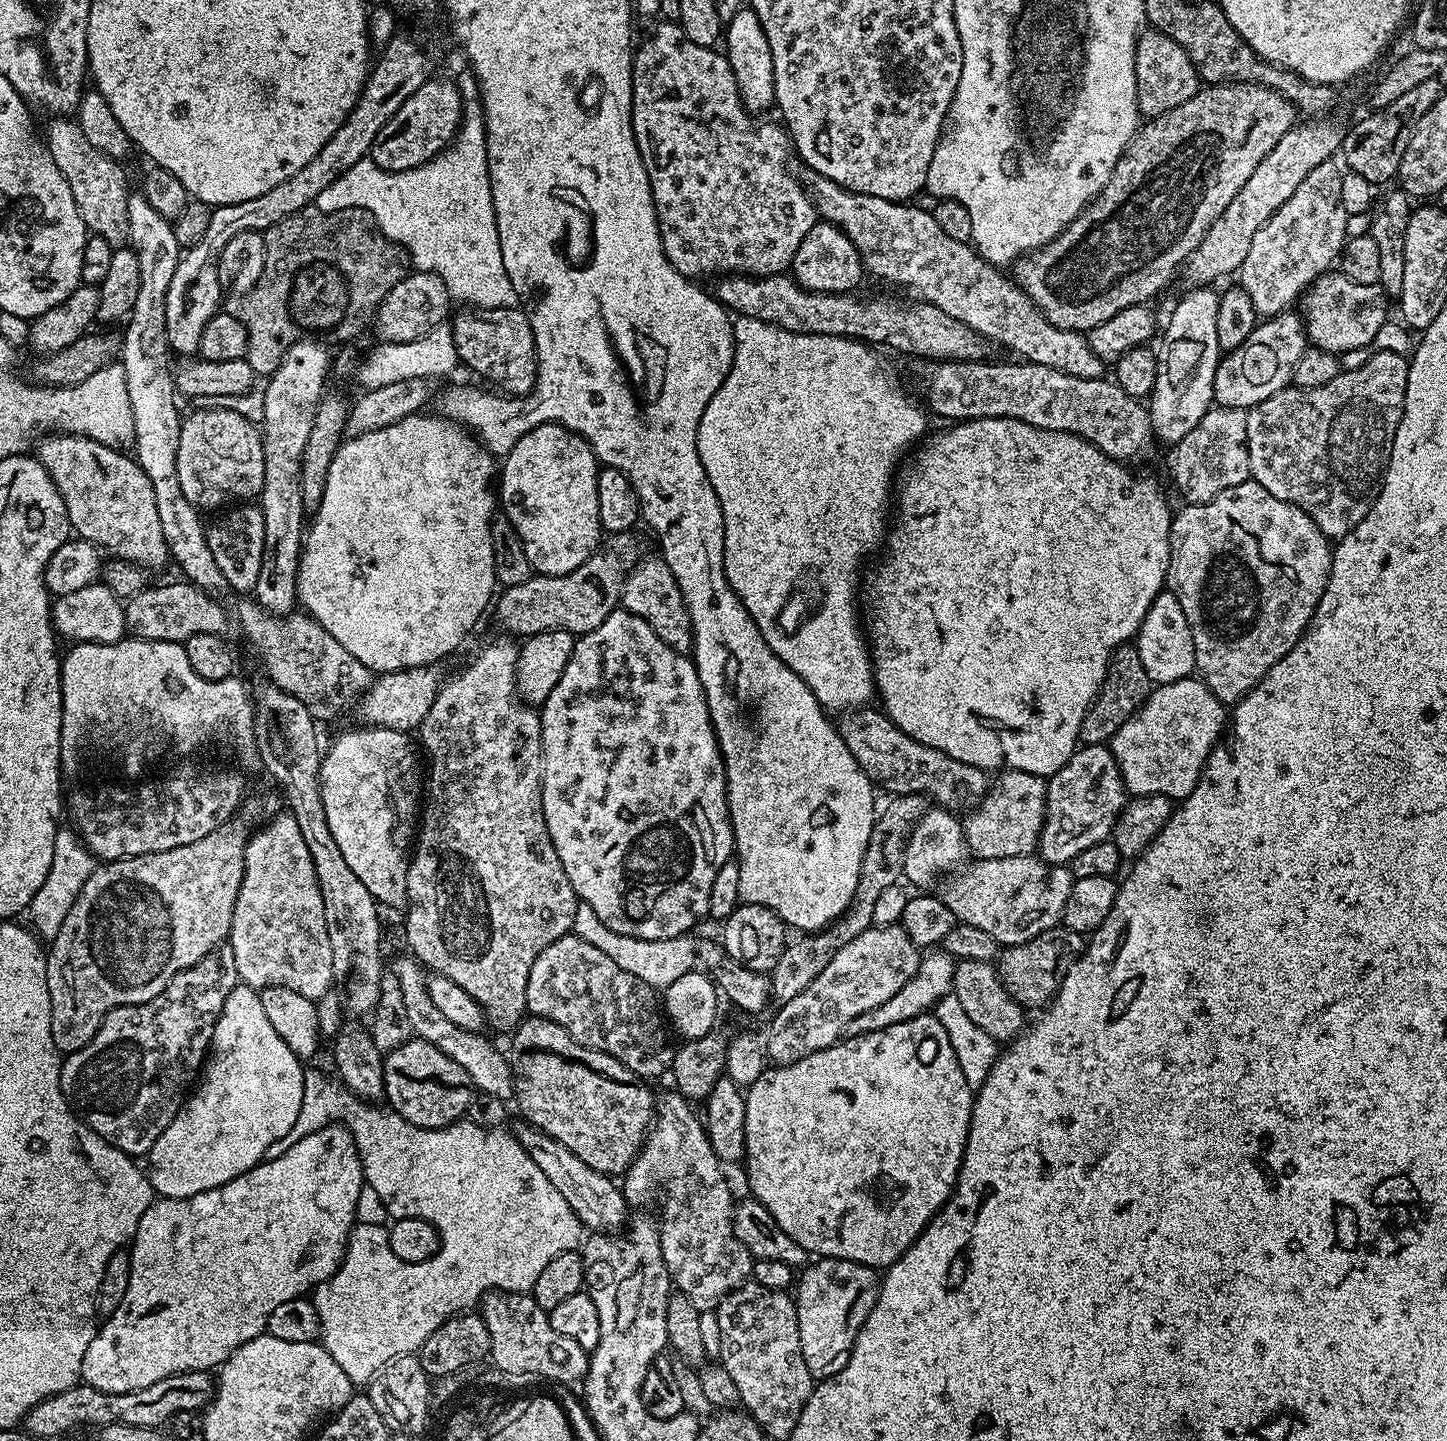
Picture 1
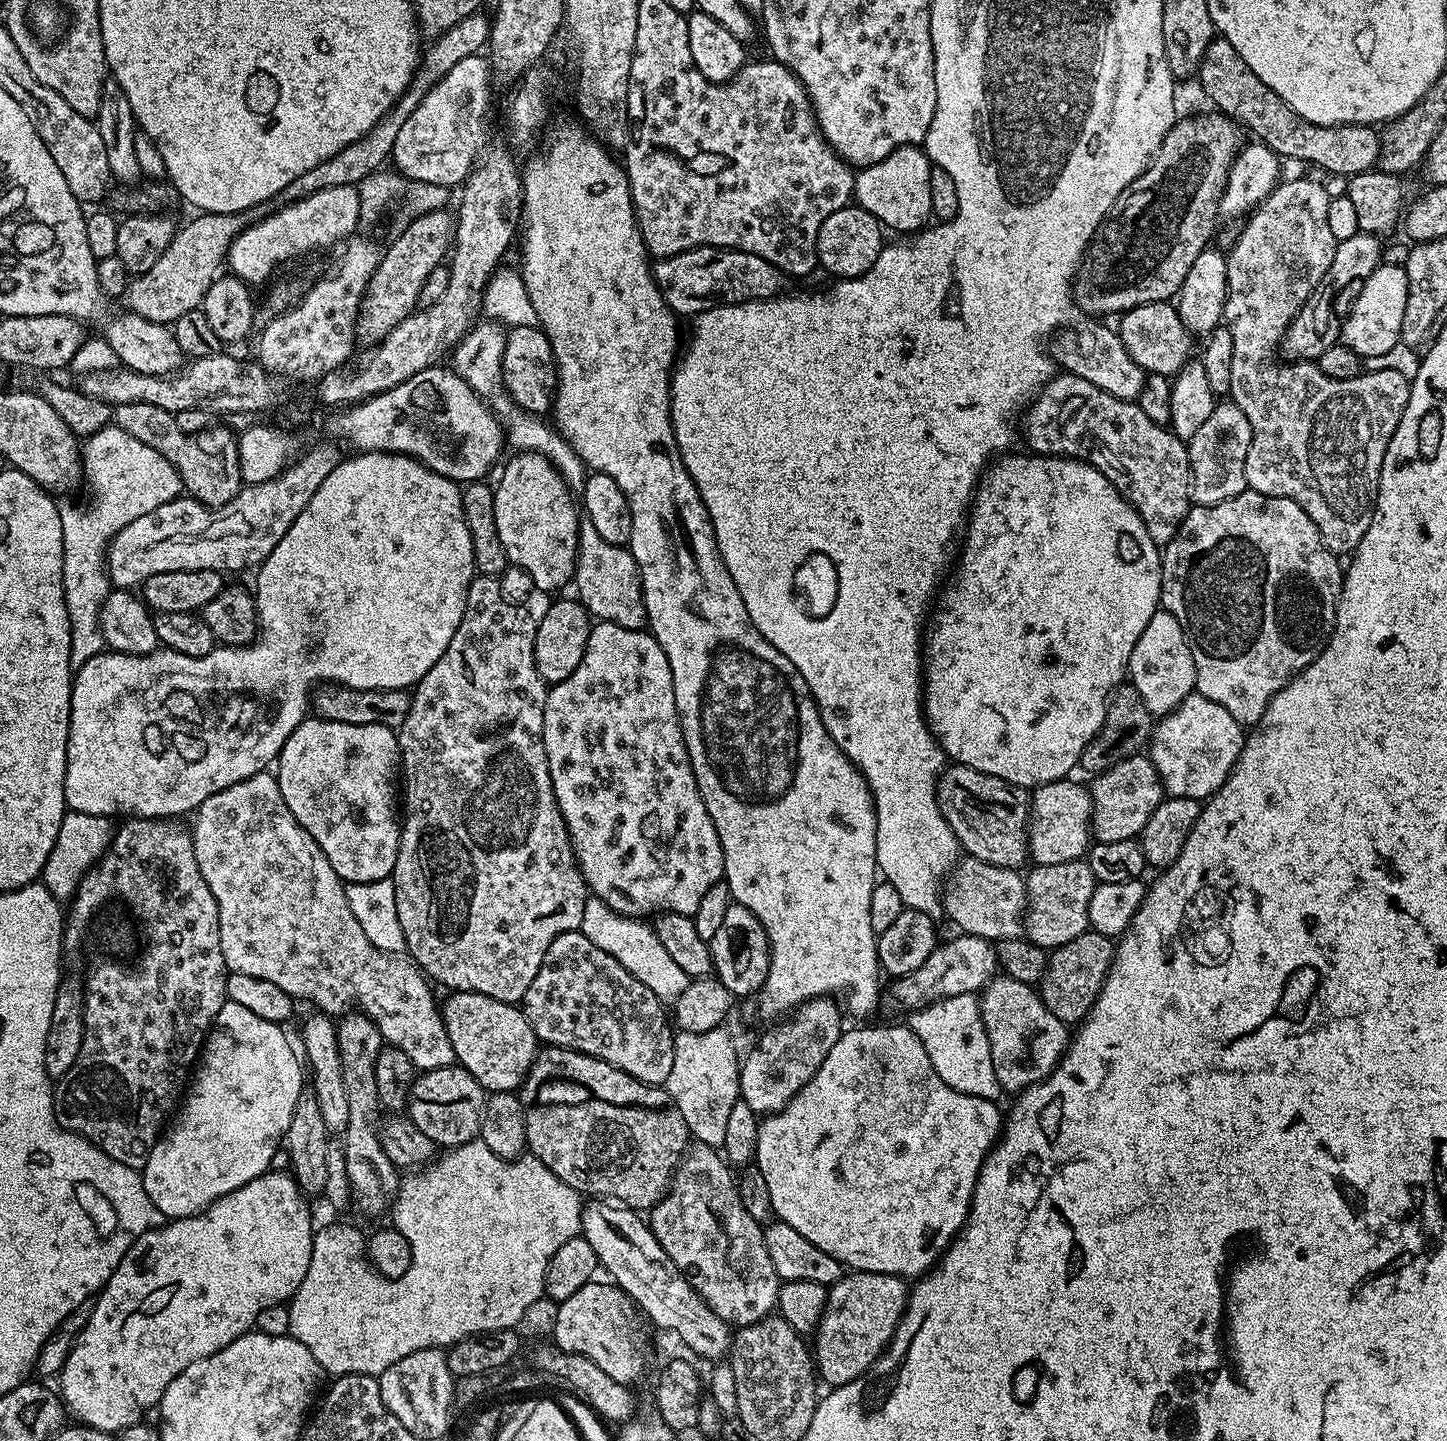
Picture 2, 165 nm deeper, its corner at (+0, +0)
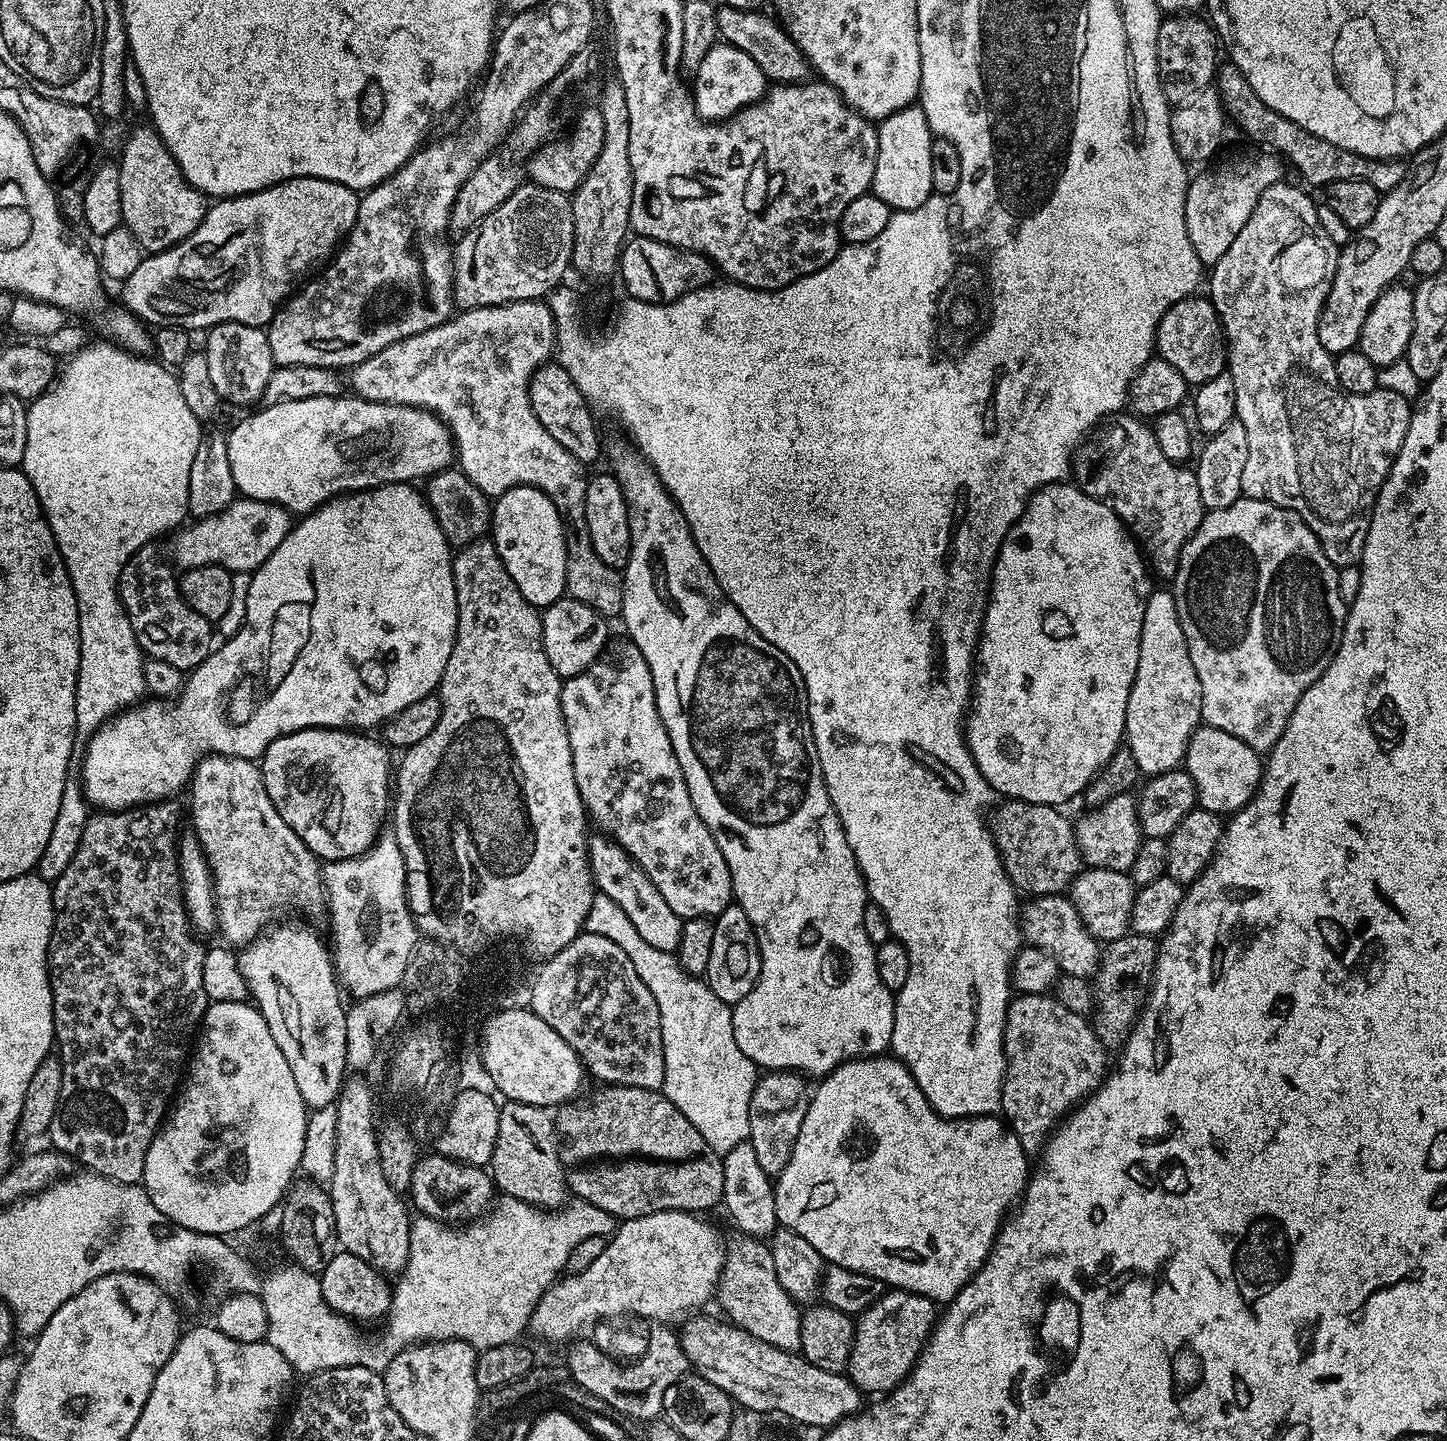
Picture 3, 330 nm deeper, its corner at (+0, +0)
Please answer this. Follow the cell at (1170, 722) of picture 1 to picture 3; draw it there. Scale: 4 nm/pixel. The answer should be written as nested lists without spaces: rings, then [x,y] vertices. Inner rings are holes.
[[[1200,726],[1192,733],[1183,767],[1190,778],[1194,778],[1199,807],[1211,812],[1231,814],[1246,806],[1256,793],[1262,775],[1262,756],[1261,753],[1250,750],[1246,742],[1238,742],[1234,734],[1226,734],[1226,730]]]

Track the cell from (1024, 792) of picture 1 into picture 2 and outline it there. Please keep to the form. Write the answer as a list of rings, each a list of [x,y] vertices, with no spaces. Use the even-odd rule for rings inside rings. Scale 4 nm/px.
[[[1072,778],[1041,784],[1030,796],[1028,854],[1033,865],[1081,859],[1093,843],[1092,794]]]

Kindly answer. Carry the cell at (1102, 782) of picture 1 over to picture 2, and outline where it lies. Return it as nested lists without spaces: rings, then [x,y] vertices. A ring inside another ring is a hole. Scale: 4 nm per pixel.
[[[1137,754],[1118,762],[1110,770],[1099,773],[1090,784],[1092,794],[1092,834],[1099,842],[1135,840],[1146,826],[1150,814],[1165,799],[1158,770],[1147,755]]]

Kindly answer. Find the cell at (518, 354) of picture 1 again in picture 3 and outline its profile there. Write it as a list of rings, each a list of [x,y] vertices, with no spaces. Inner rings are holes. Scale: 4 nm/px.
[[[555,362],[545,364],[533,376],[528,393],[534,414],[538,422],[546,426],[550,438],[570,450],[570,454],[574,454],[574,458],[578,458],[581,464],[591,466],[600,456],[600,432],[596,429],[595,420],[597,417],[586,402],[582,390],[574,386],[574,378],[570,378],[568,371]]]

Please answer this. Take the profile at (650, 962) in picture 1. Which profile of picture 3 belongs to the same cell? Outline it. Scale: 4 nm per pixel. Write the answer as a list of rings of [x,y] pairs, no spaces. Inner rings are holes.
[[[593,895],[583,931],[602,934],[602,938],[615,942],[626,958],[630,958],[638,978],[646,982],[646,990],[654,994],[666,1066],[663,1094],[686,1114],[690,1126],[706,1138],[710,1150],[723,1158],[734,1146],[748,1139],[750,1098],[758,1079],[756,1063],[746,1058],[746,1054],[738,1050],[738,1042],[734,1042],[732,1008],[722,1002],[703,979],[684,972],[673,953],[663,952],[645,942],[642,934],[634,930],[630,918],[626,918],[626,913],[615,902],[610,902],[610,898]]]

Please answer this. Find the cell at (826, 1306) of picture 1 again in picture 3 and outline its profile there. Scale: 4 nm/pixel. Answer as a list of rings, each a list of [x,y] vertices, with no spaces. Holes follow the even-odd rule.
[[[901,1288],[885,1290],[882,1298],[874,1302],[874,1306],[855,1317],[856,1333],[852,1339],[852,1353],[848,1359],[848,1379],[864,1394],[892,1392],[911,1374],[916,1359],[920,1357],[920,1351],[932,1336],[937,1319],[936,1301]]]

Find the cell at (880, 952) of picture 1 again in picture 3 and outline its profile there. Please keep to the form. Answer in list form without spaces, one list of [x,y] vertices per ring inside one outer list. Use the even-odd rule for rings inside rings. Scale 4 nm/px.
[[[774,1071],[761,1075],[756,1081],[754,1094],[750,1098],[750,1130],[747,1141],[753,1144],[758,1163],[769,1178],[779,1176],[786,1162],[790,1162],[802,1118],[806,1118],[808,1109],[810,1084],[808,1088],[807,1083],[809,1081],[803,1075]]]

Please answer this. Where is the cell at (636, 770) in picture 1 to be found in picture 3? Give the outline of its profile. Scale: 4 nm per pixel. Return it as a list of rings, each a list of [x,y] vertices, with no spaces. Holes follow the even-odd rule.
[[[621,638],[616,645],[614,644],[603,653],[601,659],[590,665],[585,672],[567,677],[560,685],[562,718],[566,722],[566,734],[570,738],[574,778],[578,782],[578,794],[584,803],[584,811],[590,817],[591,823],[595,827],[597,824],[600,827],[597,829],[609,840],[615,840],[618,846],[622,846],[622,850],[626,850],[629,858],[648,875],[650,882],[654,882],[654,886],[658,886],[658,894],[662,894],[662,898],[666,898],[666,903],[669,904],[670,910],[674,910],[674,914],[678,914],[684,920],[699,916],[715,918],[722,910],[726,910],[734,900],[732,879],[730,878],[730,870],[726,866],[726,858],[722,858],[722,850],[718,850],[718,842],[714,842],[710,830],[706,830],[706,822],[702,822],[702,818],[698,818],[698,810],[694,810],[694,802],[690,802],[690,790],[686,790],[686,778],[682,778],[682,766],[678,766],[678,758],[674,754],[670,734],[666,734],[666,726],[662,726],[662,718],[658,714],[654,682],[650,674],[650,666],[646,666],[646,658],[642,658],[642,650],[638,650],[638,646],[627,638]]]

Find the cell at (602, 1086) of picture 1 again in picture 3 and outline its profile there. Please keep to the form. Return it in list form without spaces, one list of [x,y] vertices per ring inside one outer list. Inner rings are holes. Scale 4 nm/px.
[[[610,1084],[597,1088],[600,1089],[589,1100],[581,1099],[579,1102],[569,1102],[563,1105],[554,1116],[556,1135],[560,1141],[560,1163],[564,1165],[568,1187],[573,1197],[584,1200],[587,1204],[593,1204],[597,1213],[615,1216],[621,1221],[642,1218],[655,1212],[704,1214],[707,1208],[712,1208],[715,1204],[717,1206],[721,1203],[723,1198],[722,1157],[714,1150],[710,1150],[706,1138],[702,1138],[702,1134],[698,1134],[698,1130],[694,1130],[694,1126],[690,1126],[689,1120],[686,1119],[686,1114],[682,1114],[682,1110],[678,1110],[678,1106],[674,1106],[674,1102],[666,1099],[663,1091],[654,1088],[622,1086],[621,1084]]]

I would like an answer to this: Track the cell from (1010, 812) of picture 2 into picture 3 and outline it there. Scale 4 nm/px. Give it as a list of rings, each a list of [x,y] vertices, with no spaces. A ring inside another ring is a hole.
[[[1005,799],[997,803],[990,812],[990,827],[996,849],[1000,851],[1000,861],[1004,863],[1006,874],[1021,893],[1029,892],[1029,897],[1058,896],[1067,893],[1072,879],[1082,870],[1080,847],[1076,844],[1076,829],[1071,819],[1063,816],[1059,807],[1050,804],[1028,804],[1024,800]]]

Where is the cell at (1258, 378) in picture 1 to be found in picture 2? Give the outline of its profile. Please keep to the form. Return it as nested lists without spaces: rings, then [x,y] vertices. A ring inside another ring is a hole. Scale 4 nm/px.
[[[1358,231],[1353,237],[1337,243],[1334,250],[1334,262],[1330,262],[1330,270],[1322,274],[1322,282],[1306,298],[1306,302],[1301,306],[1300,312],[1292,319],[1288,329],[1284,331],[1282,341],[1282,352],[1289,361],[1292,362],[1314,362],[1322,354],[1322,350],[1327,350],[1329,346],[1334,346],[1340,340],[1341,317],[1336,317],[1336,292],[1343,288],[1359,285],[1372,273],[1382,262],[1380,256],[1379,235],[1371,232]]]

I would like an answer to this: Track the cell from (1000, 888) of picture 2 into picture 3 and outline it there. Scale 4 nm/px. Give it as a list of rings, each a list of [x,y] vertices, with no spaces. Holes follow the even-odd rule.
[[[1067,895],[1037,896],[1019,909],[1018,919],[1023,939],[1031,947],[1041,948],[1050,954],[1066,976],[1091,977],[1100,963],[1101,945],[1086,930],[1082,918]]]

